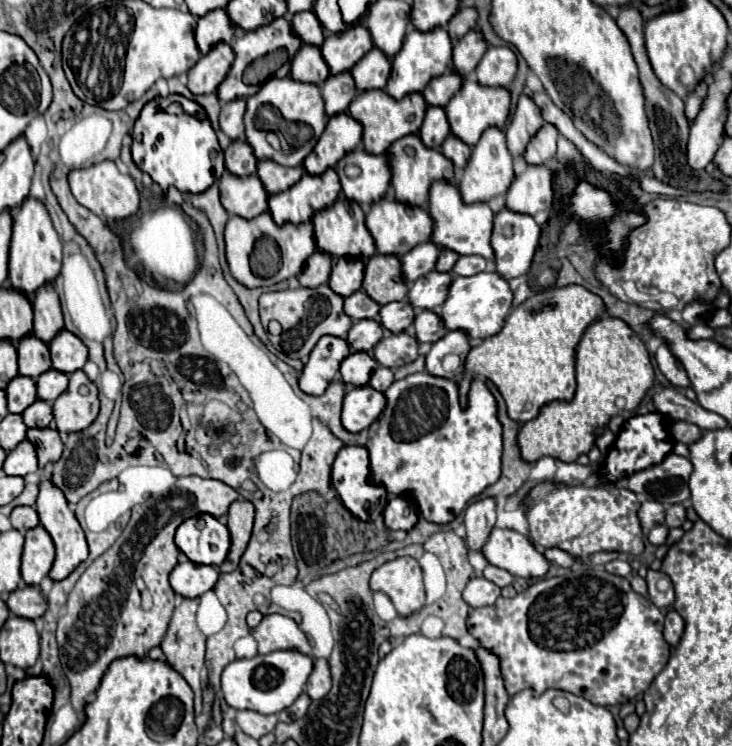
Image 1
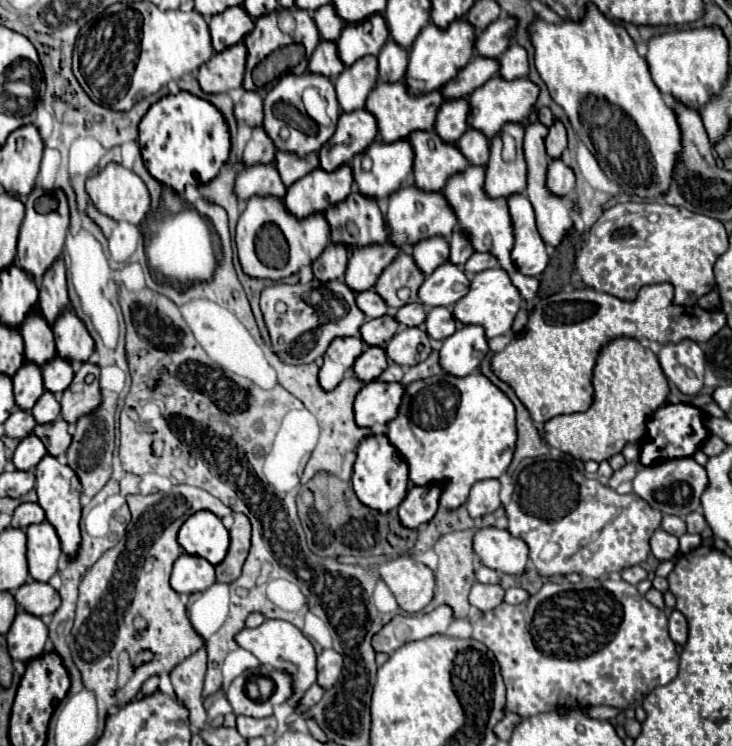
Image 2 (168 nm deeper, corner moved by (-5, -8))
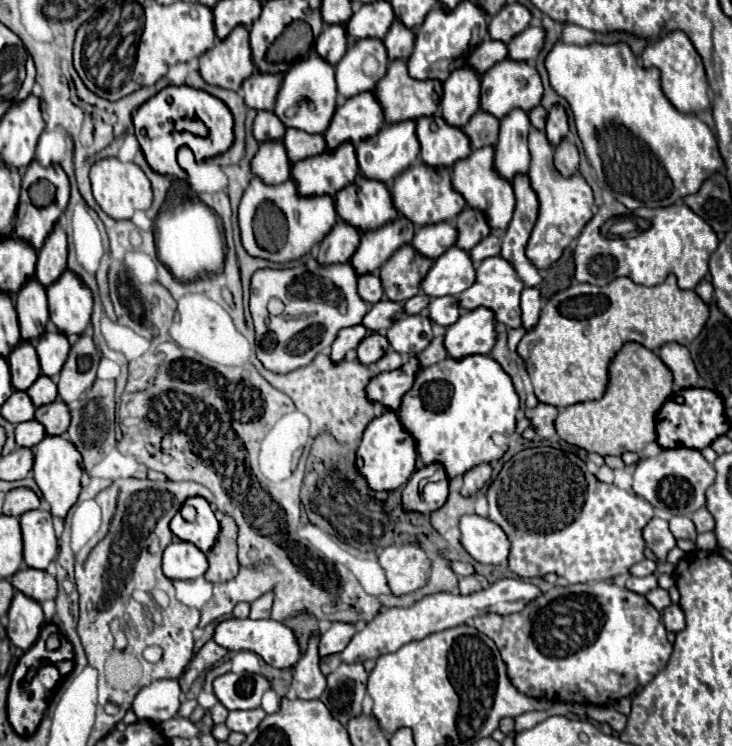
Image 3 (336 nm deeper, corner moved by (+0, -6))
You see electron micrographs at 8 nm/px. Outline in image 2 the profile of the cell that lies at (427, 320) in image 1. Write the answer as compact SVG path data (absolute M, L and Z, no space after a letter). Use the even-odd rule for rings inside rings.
M441 306L437 310L429 310L425 326L427 326L427 334L433 340L445 340L457 330L457 322L453 322L451 310L441 308Z

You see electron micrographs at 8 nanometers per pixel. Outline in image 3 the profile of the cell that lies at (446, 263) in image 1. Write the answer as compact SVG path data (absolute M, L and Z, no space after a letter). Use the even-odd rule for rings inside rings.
M468 206L458 214L454 224L458 228L456 246L460 246L464 250L470 250L472 246L476 246L482 238L486 238L492 232L486 216L480 210L474 210Z

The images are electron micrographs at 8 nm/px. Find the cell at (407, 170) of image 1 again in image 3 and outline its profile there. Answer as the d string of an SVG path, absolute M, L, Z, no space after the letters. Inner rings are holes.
M424 116L420 120L416 120L416 134L418 134L418 140L420 140L420 146L422 146L422 160L428 164L428 166L452 166L456 160L468 156L472 152L472 146L470 146L470 138L456 126L450 126L442 116Z

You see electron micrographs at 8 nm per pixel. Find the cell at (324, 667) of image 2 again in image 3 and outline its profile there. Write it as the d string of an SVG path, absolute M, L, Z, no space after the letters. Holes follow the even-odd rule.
M334 622L330 630L326 630L320 638L320 656L340 652L340 648L346 648L348 640L358 632L354 624L348 622Z

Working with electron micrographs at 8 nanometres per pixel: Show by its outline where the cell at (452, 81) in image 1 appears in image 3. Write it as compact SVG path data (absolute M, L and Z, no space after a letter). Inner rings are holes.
M484 40L480 44L480 48L476 48L476 52L468 58L468 64L478 72L484 74L488 68L492 68L496 62L504 60L508 56L508 46L500 40Z

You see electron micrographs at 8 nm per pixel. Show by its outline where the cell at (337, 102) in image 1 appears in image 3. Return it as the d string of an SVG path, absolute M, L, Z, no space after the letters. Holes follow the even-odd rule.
M380 38L354 40L350 42L350 48L344 54L344 58L336 64L338 92L346 98L352 98L360 92L374 90L378 80L386 74L386 68L388 68L388 50L384 46L384 40ZM370 56L376 56L378 62L376 74L364 72L364 62Z

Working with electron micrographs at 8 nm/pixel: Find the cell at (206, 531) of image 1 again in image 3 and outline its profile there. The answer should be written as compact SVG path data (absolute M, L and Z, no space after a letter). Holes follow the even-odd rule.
M192 496L188 498L184 504L194 506L196 510L196 520L194 522L186 522L182 518L182 514L178 512L172 522L170 522L170 530L174 532L174 536L178 536L180 540L192 542L194 546L198 546L202 552L208 552L208 548L212 548L212 544L216 542L220 524L210 508L210 504L200 498L200 496Z

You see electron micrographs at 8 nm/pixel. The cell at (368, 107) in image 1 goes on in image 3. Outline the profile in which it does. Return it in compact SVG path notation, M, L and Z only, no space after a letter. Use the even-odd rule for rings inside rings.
M392 60L388 66L386 76L374 88L376 98L384 108L386 122L400 122L400 120L418 120L422 116L432 116L440 112L440 98L442 98L442 82L440 80L414 80L408 74L406 60Z

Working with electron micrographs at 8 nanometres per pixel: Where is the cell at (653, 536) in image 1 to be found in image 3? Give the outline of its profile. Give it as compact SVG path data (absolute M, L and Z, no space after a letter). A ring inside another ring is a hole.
M652 518L648 522L648 526L644 528L644 540L646 540L646 546L660 560L666 560L666 554L676 546L676 538L668 528L668 520L662 520L662 518Z

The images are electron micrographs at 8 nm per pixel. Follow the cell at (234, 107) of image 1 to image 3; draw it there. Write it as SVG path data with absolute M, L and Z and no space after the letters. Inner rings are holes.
M254 72L248 80L244 80L242 90L244 90L244 102L248 108L256 110L272 110L276 96L280 92L284 74L262 74Z

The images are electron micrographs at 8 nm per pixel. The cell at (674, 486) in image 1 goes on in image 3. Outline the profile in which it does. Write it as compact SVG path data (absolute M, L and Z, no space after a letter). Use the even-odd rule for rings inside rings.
M668 448L654 458L642 460L634 470L634 492L648 500L654 508L668 510L670 514L692 516L698 508L706 506L706 490L714 484L716 470L700 450L694 448Z

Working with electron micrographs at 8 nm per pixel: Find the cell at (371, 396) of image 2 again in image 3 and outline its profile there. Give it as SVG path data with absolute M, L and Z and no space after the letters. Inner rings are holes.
M410 356L406 364L402 364L396 370L380 372L376 378L370 380L366 392L372 402L382 402L390 410L398 410L402 396L412 388L416 372L420 368L420 362L416 356Z

